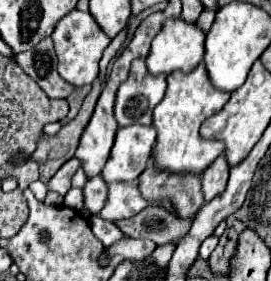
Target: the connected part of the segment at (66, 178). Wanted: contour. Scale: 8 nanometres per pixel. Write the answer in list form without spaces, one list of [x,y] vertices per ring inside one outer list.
[[[75,157],[69,159],[69,161],[51,177],[51,181],[47,183],[47,189],[49,189],[49,191],[55,191],[55,193],[61,195],[61,197],[65,197],[67,191],[71,189],[71,177],[75,175],[77,169],[79,169],[77,159],[75,159]]]

